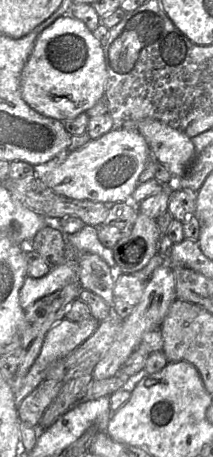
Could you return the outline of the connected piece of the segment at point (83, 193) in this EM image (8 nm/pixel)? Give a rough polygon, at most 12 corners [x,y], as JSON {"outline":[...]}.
{"outline":[[113,128],[37,176],[58,195],[108,205],[132,196],[152,159]]}

